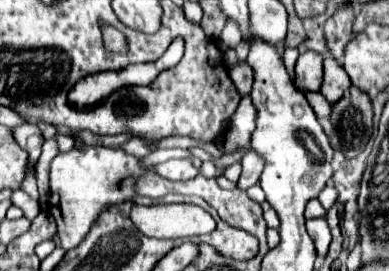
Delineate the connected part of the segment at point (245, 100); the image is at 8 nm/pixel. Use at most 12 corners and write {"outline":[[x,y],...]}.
{"outline":[[243,96],[225,134],[225,152],[251,142],[257,110]]}

